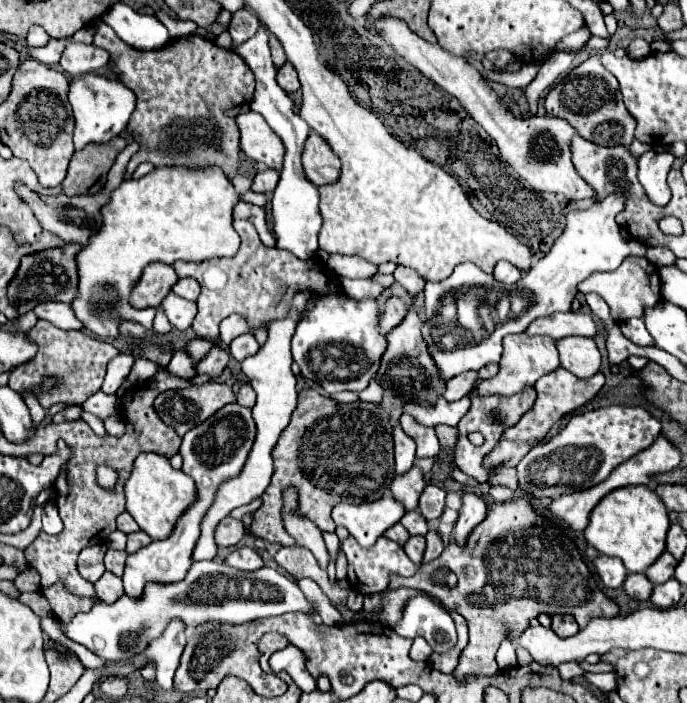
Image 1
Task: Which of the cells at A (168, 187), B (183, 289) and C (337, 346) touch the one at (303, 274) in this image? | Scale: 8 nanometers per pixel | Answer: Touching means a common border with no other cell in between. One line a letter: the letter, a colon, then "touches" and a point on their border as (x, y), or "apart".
A: touches (216, 256)
B: touches (197, 283)
C: touches (323, 298)

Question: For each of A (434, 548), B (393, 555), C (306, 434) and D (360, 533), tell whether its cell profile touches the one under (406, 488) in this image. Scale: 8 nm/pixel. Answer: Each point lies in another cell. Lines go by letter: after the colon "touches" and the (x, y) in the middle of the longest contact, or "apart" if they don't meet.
A: apart
B: apart
C: touches (391, 483)
D: touches (397, 500)

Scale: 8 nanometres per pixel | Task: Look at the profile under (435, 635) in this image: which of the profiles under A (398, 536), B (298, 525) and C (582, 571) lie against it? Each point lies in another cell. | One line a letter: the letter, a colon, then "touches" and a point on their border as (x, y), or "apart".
A: apart
B: apart
C: touches (436, 600)

